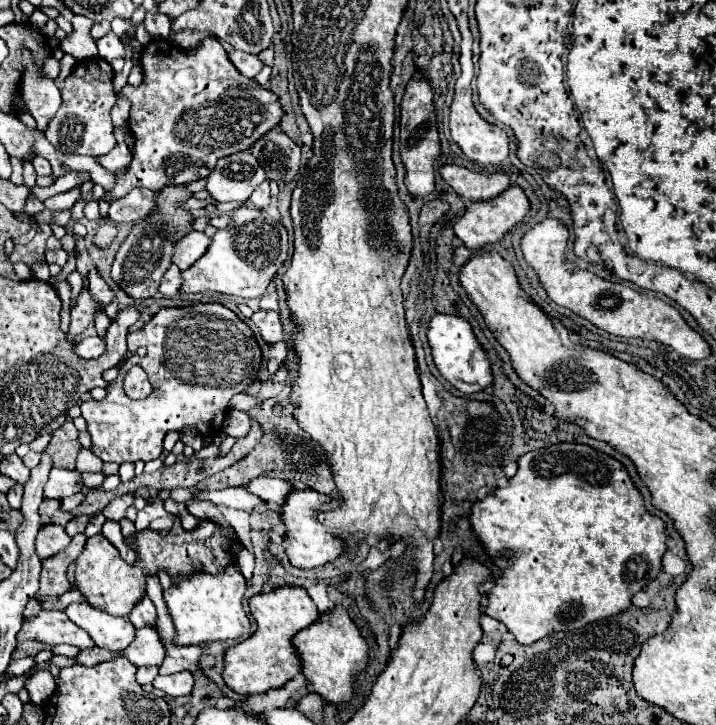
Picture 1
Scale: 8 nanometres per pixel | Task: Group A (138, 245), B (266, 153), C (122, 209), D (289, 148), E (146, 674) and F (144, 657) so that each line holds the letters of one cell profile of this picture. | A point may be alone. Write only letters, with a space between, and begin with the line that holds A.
A
B D
C
E
F

